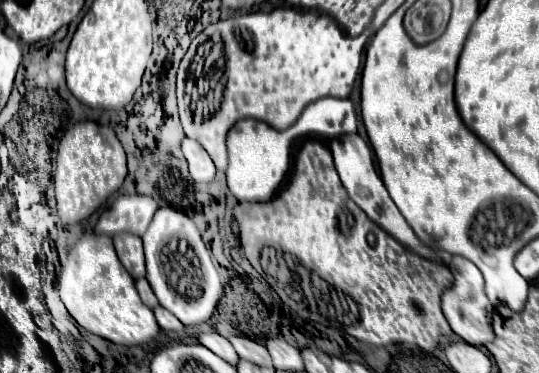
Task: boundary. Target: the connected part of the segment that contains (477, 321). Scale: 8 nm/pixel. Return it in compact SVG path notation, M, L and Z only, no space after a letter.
M454 257L450 263L450 269L454 275L454 285L450 289L446 289L442 295L442 311L444 311L452 331L458 337L462 337L466 343L476 345L476 347L494 341L491 314L495 308L483 292L484 279L480 269L464 257Z

